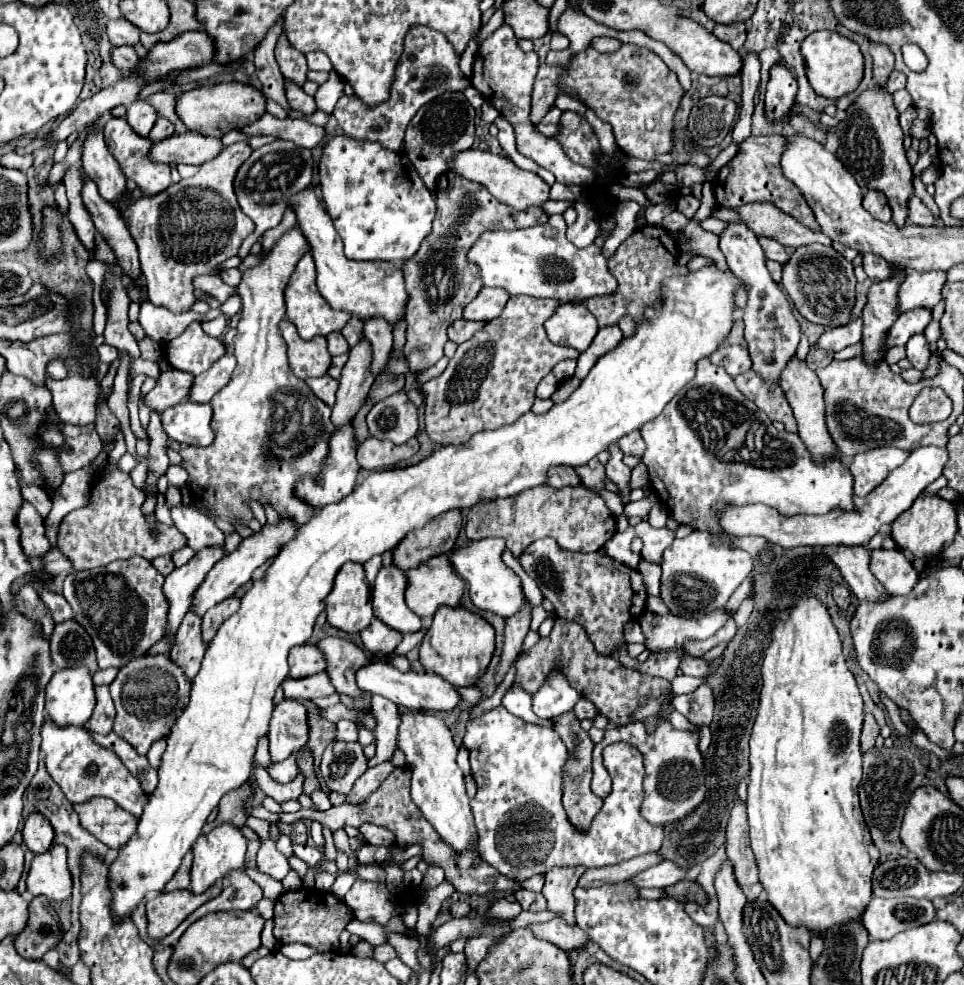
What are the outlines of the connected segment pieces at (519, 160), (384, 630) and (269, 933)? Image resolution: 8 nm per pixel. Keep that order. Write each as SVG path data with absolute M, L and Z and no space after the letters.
M498 116L498 118L494 120L494 124L496 124L498 130L500 130L500 132L498 132L498 140L500 140L500 146L506 150L506 154L508 154L520 168L540 174L540 176L544 178L544 182L548 182L548 184L552 186L554 180L556 180L554 174L550 174L548 170L540 168L538 164L528 164L528 158L522 156L522 154L516 150L516 136L514 136L514 128L512 128L512 124L510 124L504 116Z
M372 618L370 626L360 632L360 638L362 638L362 644L368 652L388 656L398 646L398 642L402 640L402 634L388 628L384 622Z
M273 919L267 920L261 935L262 946L266 946L269 950L277 950L281 947L280 942L276 940L273 934L274 922Z

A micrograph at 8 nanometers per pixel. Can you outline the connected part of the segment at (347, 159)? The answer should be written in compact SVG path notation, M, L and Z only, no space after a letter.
M330 136L318 170L328 214L350 260L402 262L414 256L420 242L430 234L436 204L404 154L384 150L374 142Z

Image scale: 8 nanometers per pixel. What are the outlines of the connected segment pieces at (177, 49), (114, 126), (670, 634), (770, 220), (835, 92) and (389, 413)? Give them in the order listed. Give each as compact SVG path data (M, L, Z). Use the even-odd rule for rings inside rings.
M184 32L176 36L172 42L160 42L150 50L150 56L140 62L140 74L154 80L156 76L164 76L172 70L196 68L214 62L216 44L212 44L212 36L202 32Z
M110 118L108 124L104 126L104 138L106 138L108 150L118 160L122 174L128 180L134 180L136 186L142 190L142 194L156 196L156 192L164 192L172 184L172 176L170 176L172 168L168 164L154 164L152 160L148 160L148 152L152 148L152 142L148 138L136 136L136 132L132 132L130 124L126 122L126 118Z
M716 608L716 612L710 612L702 616L700 620L684 620L682 616L652 616L644 614L640 618L640 626L648 638L648 648L672 648L676 644L684 644L684 640L706 640L712 634L716 634L728 620L732 618L732 612L724 608Z
M756 202L756 204L746 204L740 208L716 208L714 218L720 218L724 222L730 220L740 220L742 224L748 224L758 236L770 236L778 240L782 246L792 246L798 248L802 244L812 244L820 242L830 246L832 240L824 236L822 232L812 232L806 226L802 226L798 220L792 216L780 212L776 206L766 204L766 202Z
M818 30L804 38L800 52L804 56L806 76L816 94L836 100L858 88L858 84L862 80L862 72L864 72L864 58L862 58L862 52L856 42L852 42L846 36L832 32L832 30Z
M398 392L378 402L366 416L372 438L404 444L418 432L416 406L408 400L406 392Z

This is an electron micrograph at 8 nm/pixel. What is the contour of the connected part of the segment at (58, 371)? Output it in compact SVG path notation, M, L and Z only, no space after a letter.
M58 359L51 361L46 366L46 371L50 374L53 379L61 379L68 376L68 371L64 367L64 359Z

